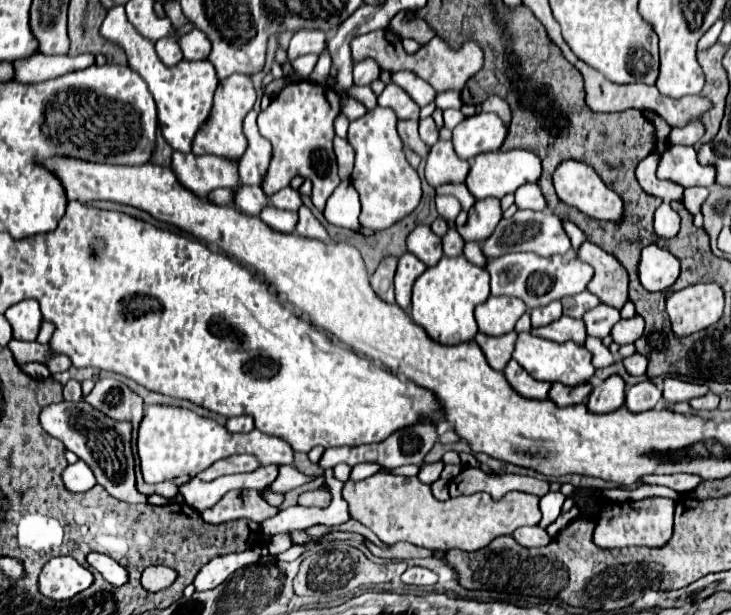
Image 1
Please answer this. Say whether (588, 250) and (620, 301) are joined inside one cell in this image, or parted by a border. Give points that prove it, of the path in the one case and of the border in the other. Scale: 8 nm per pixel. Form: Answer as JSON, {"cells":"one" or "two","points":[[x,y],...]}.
{"cells":"one","points":[[606,282]]}

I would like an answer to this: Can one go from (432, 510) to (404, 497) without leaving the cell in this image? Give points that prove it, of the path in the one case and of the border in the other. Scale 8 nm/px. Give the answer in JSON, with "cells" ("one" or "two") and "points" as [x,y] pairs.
{"cells":"one","points":[[418,503]]}

